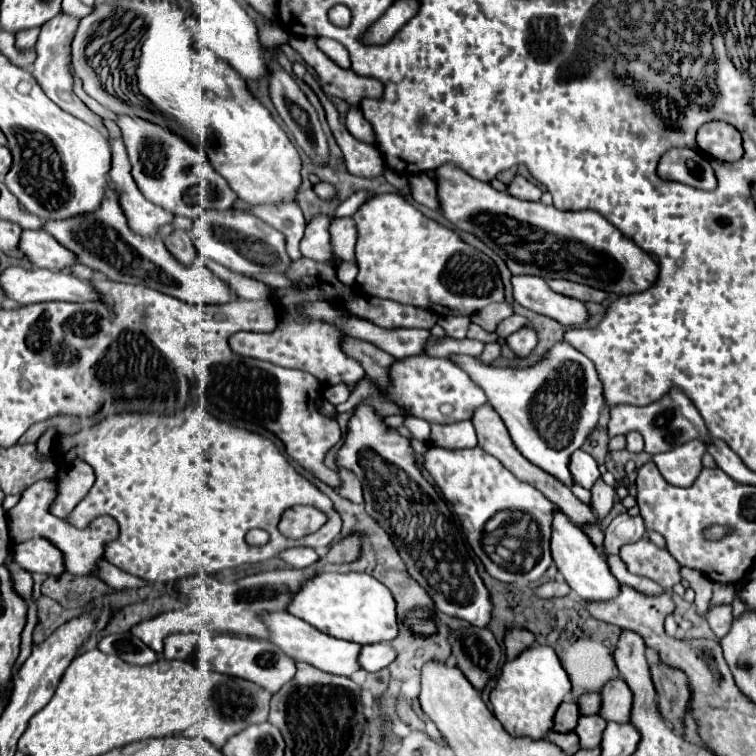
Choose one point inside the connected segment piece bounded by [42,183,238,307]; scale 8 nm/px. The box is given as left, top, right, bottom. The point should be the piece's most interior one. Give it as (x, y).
(101, 240)

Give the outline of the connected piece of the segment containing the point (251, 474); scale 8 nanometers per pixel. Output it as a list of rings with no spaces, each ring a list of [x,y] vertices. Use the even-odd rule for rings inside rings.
[[[190,405],[182,411],[176,411],[172,415],[158,415],[158,413],[118,413],[118,415],[108,415],[106,419],[102,419],[100,423],[92,425],[90,429],[82,429],[74,435],[74,443],[76,443],[76,455],[78,459],[86,461],[92,469],[94,469],[94,475],[96,475],[96,483],[92,485],[90,489],[90,495],[86,495],[74,509],[72,513],[66,517],[66,523],[78,527],[78,529],[84,529],[92,519],[100,517],[100,515],[110,515],[118,521],[120,525],[120,537],[116,541],[112,541],[112,545],[108,545],[104,557],[108,563],[112,563],[114,567],[130,573],[130,575],[136,575],[140,579],[146,579],[150,583],[164,583],[164,581],[174,581],[174,579],[180,579],[180,577],[186,577],[186,575],[198,575],[198,573],[206,573],[206,575],[214,575],[214,573],[220,573],[224,569],[232,569],[232,567],[238,567],[238,565],[244,565],[244,563],[260,563],[260,561],[266,561],[266,559],[272,559],[276,557],[280,551],[288,549],[288,547],[312,547],[312,549],[318,549],[318,547],[328,547],[334,543],[334,539],[340,537],[340,529],[342,529],[342,523],[326,523],[322,525],[316,533],[308,535],[308,537],[302,537],[302,539],[288,539],[284,537],[280,531],[278,531],[278,521],[282,517],[282,513],[288,509],[288,507],[294,507],[294,505],[314,505],[318,509],[322,509],[324,513],[328,515],[334,515],[334,505],[332,501],[328,499],[328,495],[324,495],[312,481],[308,481],[306,477],[300,477],[300,473],[288,463],[288,459],[276,449],[276,445],[272,441],[268,441],[266,437],[258,435],[258,433],[252,433],[248,429],[238,429],[222,419],[216,419],[214,415],[210,415],[204,405]],[[250,529],[264,529],[270,533],[270,541],[268,545],[264,547],[250,547],[246,541],[244,541],[244,535],[250,531]]]

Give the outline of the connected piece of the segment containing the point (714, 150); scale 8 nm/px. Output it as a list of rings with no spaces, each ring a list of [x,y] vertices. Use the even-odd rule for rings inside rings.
[[[710,121],[700,127],[698,149],[718,161],[738,161],[744,155],[740,133],[724,121]]]

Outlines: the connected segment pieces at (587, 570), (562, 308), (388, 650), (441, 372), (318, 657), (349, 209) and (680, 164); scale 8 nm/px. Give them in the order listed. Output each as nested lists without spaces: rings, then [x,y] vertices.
[[[554,511],[550,549],[552,549],[552,559],[558,567],[558,571],[568,581],[570,589],[578,597],[582,597],[584,601],[606,601],[606,599],[612,599],[612,595],[618,593],[620,583],[610,573],[608,563],[600,557],[600,553],[596,551],[590,537],[580,527],[572,525],[572,521],[568,521],[568,517],[562,511]]]
[[[512,277],[514,301],[522,307],[548,315],[566,327],[580,327],[588,321],[588,309],[582,301],[554,293],[542,277]]]
[[[376,643],[376,645],[364,645],[360,653],[360,665],[366,671],[380,671],[388,667],[396,659],[396,651],[390,643]]]
[[[428,355],[406,357],[392,365],[390,377],[392,377],[392,387],[390,387],[388,395],[382,395],[370,379],[362,379],[358,383],[358,387],[352,391],[350,399],[346,403],[336,406],[336,411],[338,413],[350,411],[356,403],[368,399],[370,395],[380,395],[386,401],[392,401],[392,403],[404,407],[414,417],[420,417],[428,423],[458,423],[458,421],[470,419],[472,411],[486,403],[484,391],[468,377],[468,373],[464,369],[454,365],[450,359],[438,359],[438,357],[428,357]]]
[[[270,613],[270,615],[264,617],[264,621],[272,631],[270,641],[276,643],[280,649],[284,649],[284,653],[294,657],[296,661],[306,661],[306,663],[318,667],[320,671],[326,671],[326,673],[332,673],[332,675],[344,675],[344,677],[350,677],[358,669],[362,669],[358,665],[360,645],[356,645],[356,643],[330,637],[330,635],[318,631],[316,627],[308,625],[306,621],[290,615],[290,613]]]
[[[358,191],[345,200],[336,209],[336,217],[348,217],[348,215],[354,215],[359,207],[369,198],[369,195],[365,191]]]
[[[670,149],[658,163],[658,175],[664,181],[678,181],[696,189],[714,191],[718,185],[710,159],[694,149]]]

